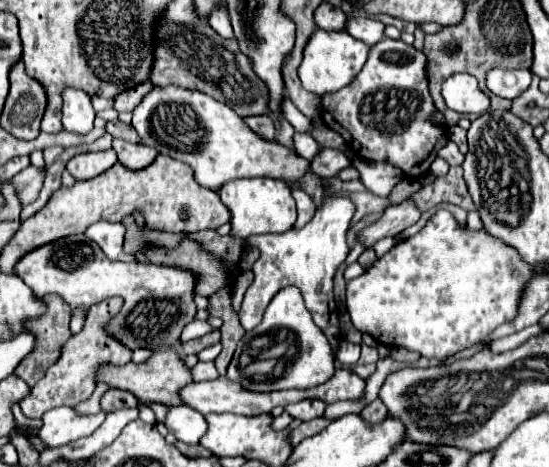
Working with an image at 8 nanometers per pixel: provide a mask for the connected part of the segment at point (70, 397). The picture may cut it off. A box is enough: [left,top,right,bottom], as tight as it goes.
[21,298,131,418]

